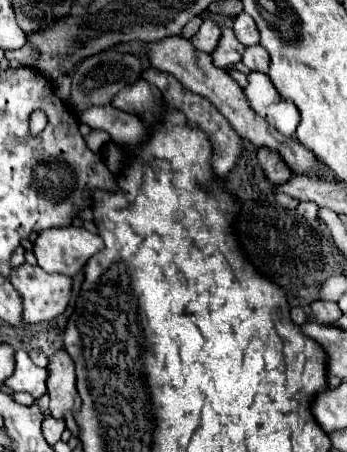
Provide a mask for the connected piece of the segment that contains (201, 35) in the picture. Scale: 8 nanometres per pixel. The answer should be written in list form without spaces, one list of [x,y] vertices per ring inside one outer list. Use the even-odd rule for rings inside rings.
[[[204,20],[204,24],[202,24],[200,30],[190,38],[190,42],[194,44],[196,50],[210,54],[210,52],[216,48],[218,38],[220,38],[218,26],[216,26],[214,22],[210,22],[210,20]]]

